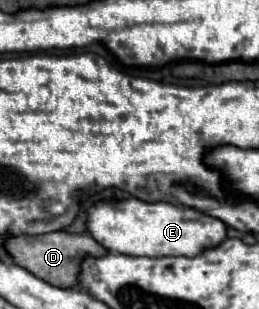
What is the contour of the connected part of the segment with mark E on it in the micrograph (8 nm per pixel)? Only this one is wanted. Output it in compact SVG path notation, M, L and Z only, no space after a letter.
M136 197L98 201L88 209L86 233L104 249L136 257L194 257L206 247L214 247L226 239L226 225L196 209L182 209L172 203L146 203Z

